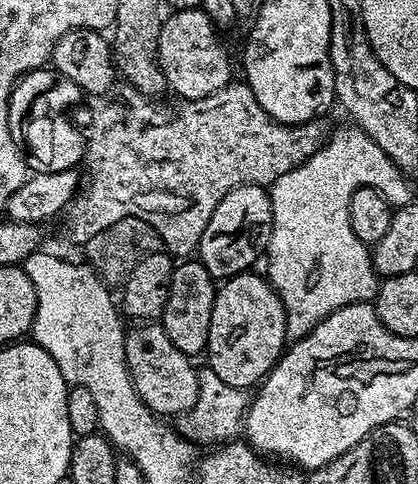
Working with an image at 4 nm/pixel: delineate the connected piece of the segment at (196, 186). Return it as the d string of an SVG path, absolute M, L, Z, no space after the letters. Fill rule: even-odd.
M124 82L114 83L113 87L108 88L105 95L100 97L98 104L101 105L93 112L93 121L89 124L89 132L87 128L87 143L85 145L84 163L89 164L89 185L86 188L84 185L74 195L63 216L65 228L69 231L70 238L77 243L77 246L84 246L91 238L95 238L95 234L107 230L107 226L133 217L147 221L160 234L164 251L168 252L170 256L174 258L192 257L196 253L197 243L201 241L203 230L207 230L207 222L211 222L211 214L215 214L215 206L219 206L219 202L227 193L244 184L273 185L279 177L287 174L287 170L295 170L295 166L307 162L307 158L311 158L319 151L325 145L327 139L324 124L326 121L324 119L308 120L306 124L281 124L278 120L272 120L267 114L267 110L263 110L263 106L259 106L255 94L249 89L249 85L244 82L230 82L227 87L221 88L207 98L178 103L177 112L164 108L161 102L144 96L142 92L135 90L135 86Z

